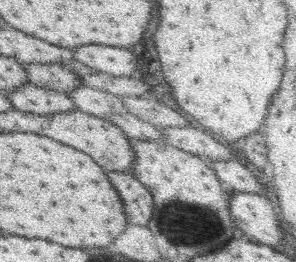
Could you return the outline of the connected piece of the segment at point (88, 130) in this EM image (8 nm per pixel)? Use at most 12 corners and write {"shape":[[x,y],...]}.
{"shape":[[82,111],[24,113],[22,125],[83,151],[108,171],[129,171],[131,139]]}

